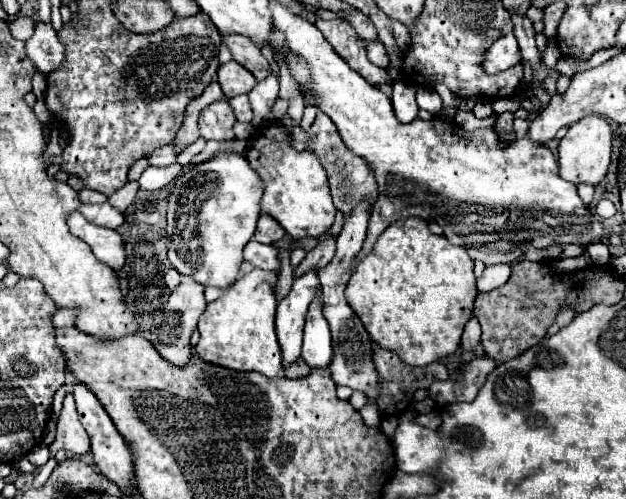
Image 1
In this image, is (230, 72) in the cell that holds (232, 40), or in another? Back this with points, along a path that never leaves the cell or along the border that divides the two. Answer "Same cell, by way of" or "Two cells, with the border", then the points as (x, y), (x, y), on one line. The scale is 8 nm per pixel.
Two cells, with the border (233, 60), (237, 61), (239, 65), (243, 65), (245, 69), (248, 69), (255, 76), (255, 79), (258, 82)

